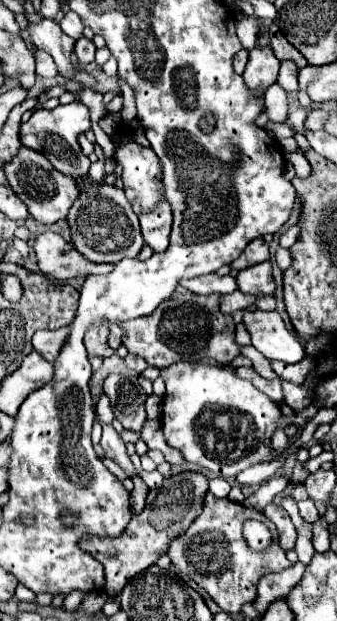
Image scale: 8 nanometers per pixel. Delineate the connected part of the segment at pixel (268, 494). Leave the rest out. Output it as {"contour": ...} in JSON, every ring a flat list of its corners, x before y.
{"contour":[[285,477,269,479,267,483,263,483,263,485,255,491,255,495,247,497,247,499,243,501,243,505,247,505,247,507,253,507,253,509,261,511,265,505,269,505,269,503,275,499,275,495,277,495,279,491,283,491,283,489,285,489,285,485,287,485,287,483,289,483,289,481,287,481]]}

